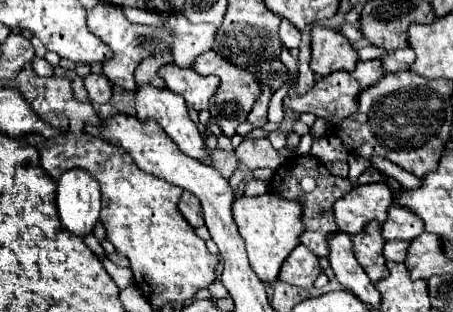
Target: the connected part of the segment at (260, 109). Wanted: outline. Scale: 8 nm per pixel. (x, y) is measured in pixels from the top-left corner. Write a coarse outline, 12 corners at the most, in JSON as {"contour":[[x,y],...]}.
{"contour":[[262,85],[262,95],[246,119],[254,127],[264,127],[270,87]]}

